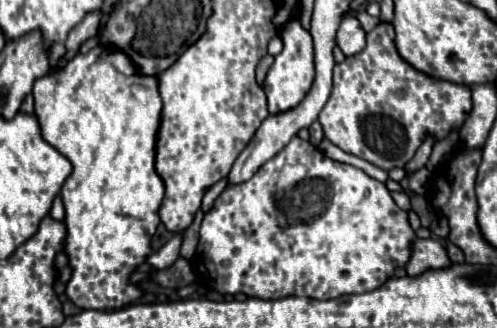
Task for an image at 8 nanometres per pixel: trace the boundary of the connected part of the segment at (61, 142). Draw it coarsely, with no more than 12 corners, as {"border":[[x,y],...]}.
{"border":[[96,44],[34,82],[80,308],[150,254],[156,78]]}

